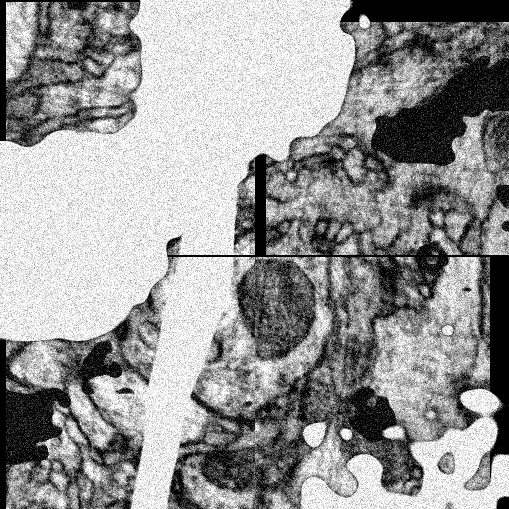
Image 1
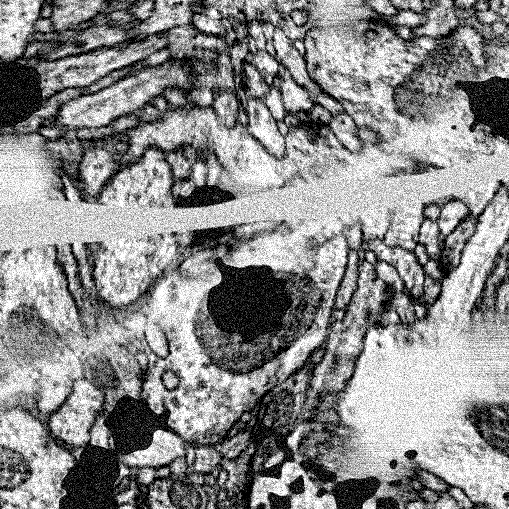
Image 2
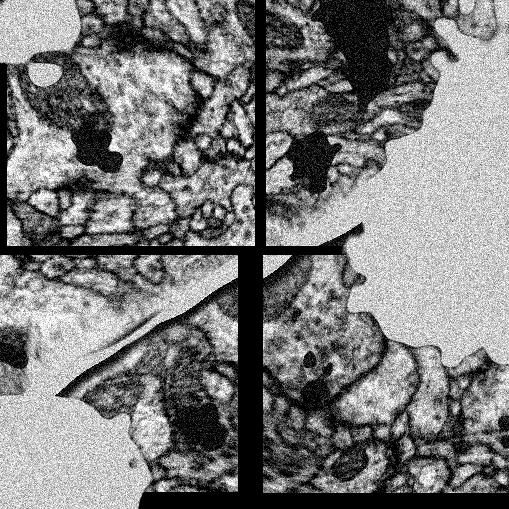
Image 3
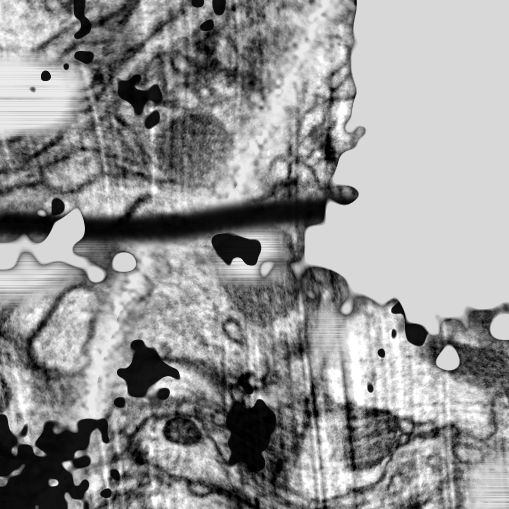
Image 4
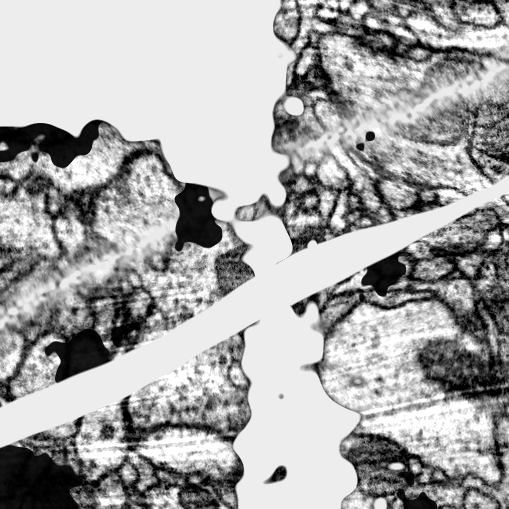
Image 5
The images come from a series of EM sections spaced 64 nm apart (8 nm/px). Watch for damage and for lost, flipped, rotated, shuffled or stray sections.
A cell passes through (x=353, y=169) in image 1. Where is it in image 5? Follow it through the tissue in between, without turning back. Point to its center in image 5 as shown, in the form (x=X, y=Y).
(x=326, y=114)

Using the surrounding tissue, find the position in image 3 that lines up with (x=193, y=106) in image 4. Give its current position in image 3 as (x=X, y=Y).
(x=343, y=88)

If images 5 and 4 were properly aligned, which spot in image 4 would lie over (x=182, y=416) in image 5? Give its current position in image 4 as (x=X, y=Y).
(x=171, y=350)

